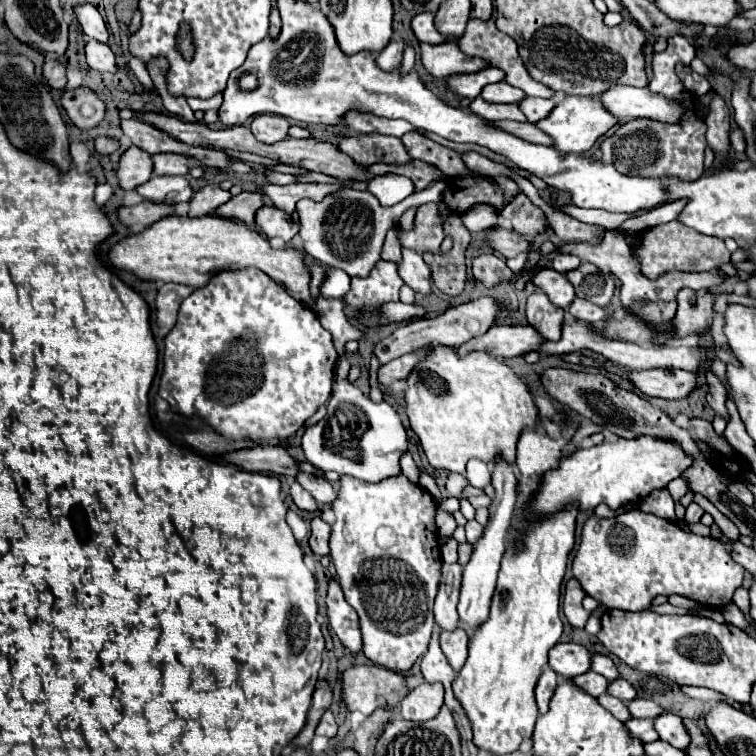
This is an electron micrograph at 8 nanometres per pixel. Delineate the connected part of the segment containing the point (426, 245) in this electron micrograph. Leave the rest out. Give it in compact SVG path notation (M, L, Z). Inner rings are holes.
M425 203L417 209L415 215L415 227L411 231L399 231L399 241L407 249L415 249L417 253L423 251L439 251L445 235L441 227L439 217L439 205L437 203Z

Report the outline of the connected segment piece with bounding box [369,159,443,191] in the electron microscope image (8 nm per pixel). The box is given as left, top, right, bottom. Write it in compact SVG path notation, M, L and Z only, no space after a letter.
M411 159L405 165L389 165L389 163L377 163L369 167L373 175L383 175L383 173L401 173L405 177L409 177L415 183L415 189L421 191L425 187L429 187L429 183L439 181L443 177L443 173L439 169L435 169L433 165L419 161L419 159Z

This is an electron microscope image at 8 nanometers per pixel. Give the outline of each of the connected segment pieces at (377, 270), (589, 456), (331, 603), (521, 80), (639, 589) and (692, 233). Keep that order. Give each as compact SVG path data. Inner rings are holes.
M379 259L367 277L353 277L351 291L345 295L347 305L351 307L381 307L389 301L399 301L399 289L403 281L397 273L397 265L391 261Z
M639 435L635 439L603 441L589 449L577 449L571 457L561 459L559 469L545 473L541 489L529 507L529 515L549 515L565 505L579 501L581 509L595 509L599 503L607 503L611 509L619 509L625 503L645 499L653 489L663 489L669 481L681 477L695 457L685 453L675 441L667 437Z
M337 581L329 583L327 609L329 609L329 625L333 627L335 635L341 639L341 643L345 645L345 649L351 655L357 655L361 651L359 617L357 617L355 609L345 601Z
M469 19L465 33L463 33L463 37L461 37L457 43L459 43L459 47L461 47L463 53L469 53L471 57L477 57L477 55L479 55L479 57L485 57L493 67L505 69L505 73L507 73L505 81L507 81L509 85L513 85L513 87L523 89L529 97L545 97L545 99L555 97L555 91L553 91L553 89L549 89L547 85L543 85L543 83L531 79L531 75L527 73L527 69L525 69L525 65L523 65L523 61L521 61L521 57L519 57L515 39L509 37L509 35L505 35L503 31L499 31L493 19L489 19L489 21Z
M629 511L613 519L591 515L573 559L573 577L585 593L607 609L623 611L645 611L657 595L683 595L699 605L721 609L733 601L743 575L745 569L731 559L731 545L687 533L679 523L643 511Z
M671 221L639 233L635 255L641 261L641 271L645 273L645 277L659 277L665 271L685 271L685 273L715 271L719 263L729 263L731 253L727 251L721 239L705 237L695 229L679 225L679 221Z

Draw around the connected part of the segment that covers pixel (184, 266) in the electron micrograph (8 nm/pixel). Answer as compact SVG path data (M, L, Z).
M215 215L205 217L167 217L157 221L153 227L145 229L139 235L131 235L117 243L109 253L111 263L117 269L133 271L137 277L145 281L157 283L181 283L193 289L205 287L213 273L225 269L241 269L241 267L257 267L273 277L287 293L291 293L303 305L313 307L315 301L309 291L311 269L305 263L305 253L299 249L273 249L265 235L259 231Z

